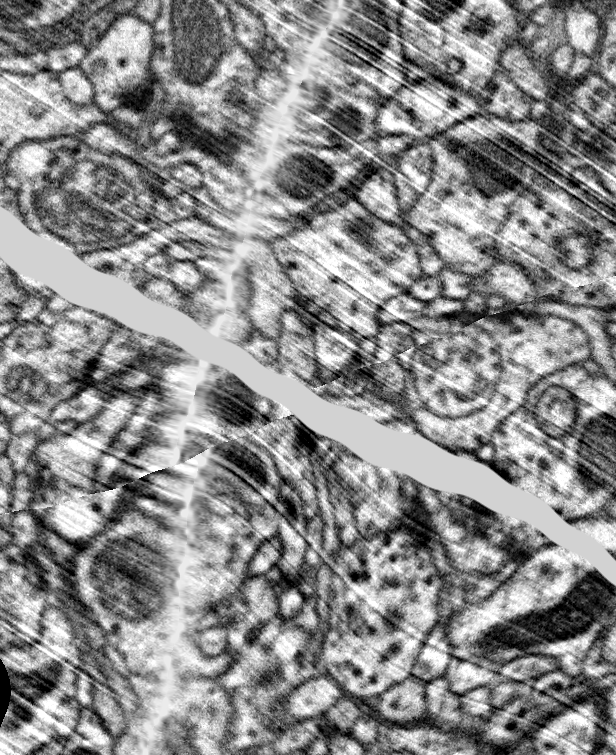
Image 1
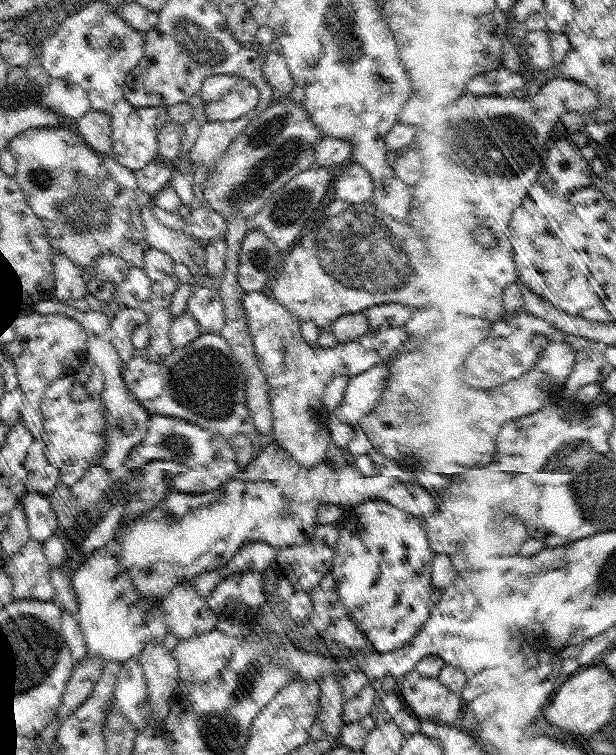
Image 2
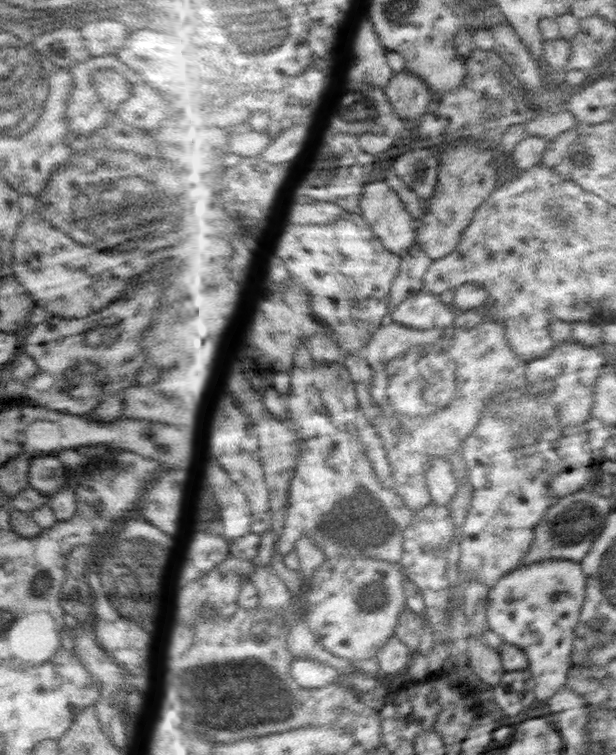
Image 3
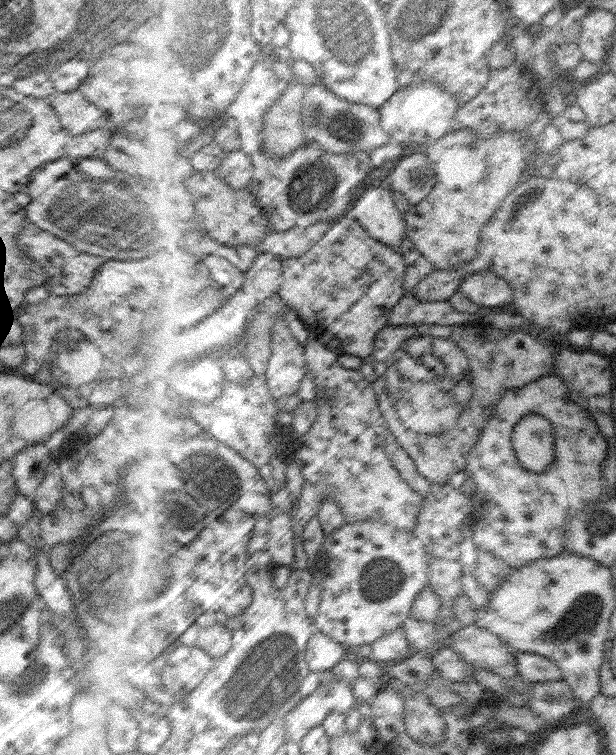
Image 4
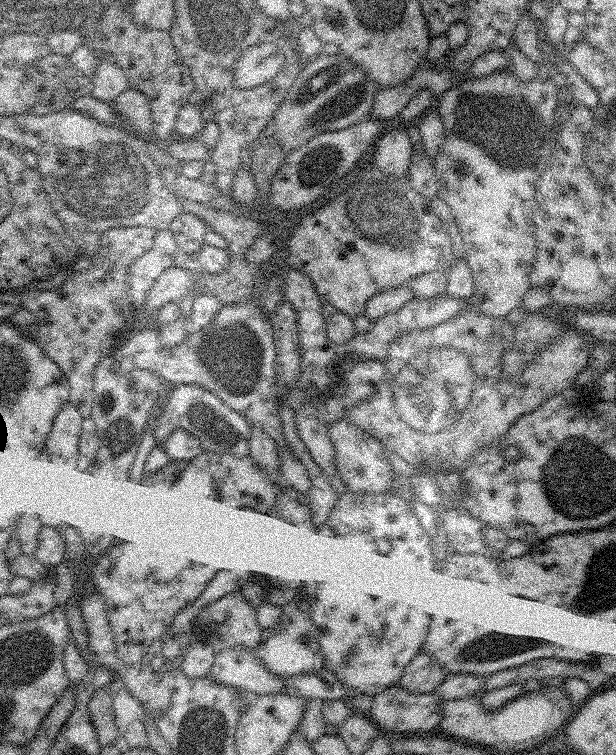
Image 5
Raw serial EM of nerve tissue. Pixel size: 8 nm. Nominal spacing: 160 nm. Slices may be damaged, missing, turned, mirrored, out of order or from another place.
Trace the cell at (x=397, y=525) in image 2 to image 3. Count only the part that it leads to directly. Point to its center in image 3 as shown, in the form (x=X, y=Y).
(x=353, y=603)

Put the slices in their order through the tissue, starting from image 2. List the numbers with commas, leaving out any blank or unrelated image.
2, 5, 1, 4, 3

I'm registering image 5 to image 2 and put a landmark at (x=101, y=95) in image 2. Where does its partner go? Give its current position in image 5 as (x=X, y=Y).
(x=130, y=77)

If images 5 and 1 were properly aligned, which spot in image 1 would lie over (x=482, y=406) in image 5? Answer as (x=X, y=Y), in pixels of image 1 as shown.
(x=504, y=384)

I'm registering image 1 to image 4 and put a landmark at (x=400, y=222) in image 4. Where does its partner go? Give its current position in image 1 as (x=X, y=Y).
(x=407, y=216)

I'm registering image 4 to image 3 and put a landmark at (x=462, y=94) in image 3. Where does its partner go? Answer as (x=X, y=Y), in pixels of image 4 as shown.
(x=473, y=104)

